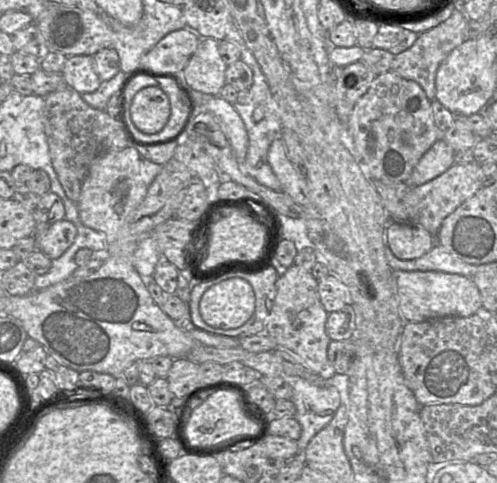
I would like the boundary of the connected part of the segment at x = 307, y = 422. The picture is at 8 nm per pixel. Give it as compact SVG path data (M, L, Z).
M283 376L292 387L291 400L296 407L296 419L302 431L297 444L299 453L304 451L310 440L334 417L342 404L342 397L335 387L315 386L299 376Z

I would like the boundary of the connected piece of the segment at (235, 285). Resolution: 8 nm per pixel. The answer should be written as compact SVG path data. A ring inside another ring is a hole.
M234 277L216 282L203 293L199 313L213 328L236 329L252 318L255 302L251 284Z

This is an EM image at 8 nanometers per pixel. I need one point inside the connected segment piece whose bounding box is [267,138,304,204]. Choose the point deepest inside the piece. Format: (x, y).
(286, 173)

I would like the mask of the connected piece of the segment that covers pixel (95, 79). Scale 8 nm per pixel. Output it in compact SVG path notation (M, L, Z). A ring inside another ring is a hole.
M68 56L61 71L65 85L80 94L91 93L98 89L102 80L93 68L92 56Z

